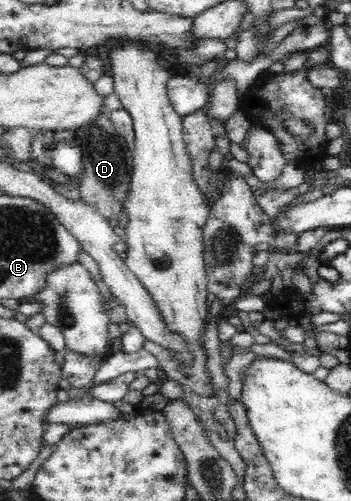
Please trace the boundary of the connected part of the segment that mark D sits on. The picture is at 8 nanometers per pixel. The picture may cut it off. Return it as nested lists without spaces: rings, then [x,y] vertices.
[[[104,107],[100,110],[100,116],[95,122],[80,126],[74,130],[78,142],[82,145],[83,152],[83,180],[80,182],[80,201],[84,205],[94,207],[100,217],[108,219],[110,227],[118,226],[118,218],[124,212],[128,199],[128,190],[131,188],[133,172],[133,152],[128,148],[120,134],[116,132],[113,122],[109,119],[109,113]]]

